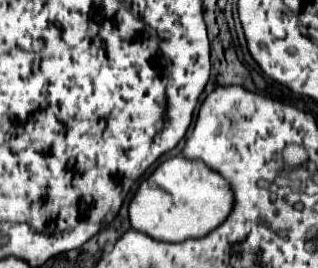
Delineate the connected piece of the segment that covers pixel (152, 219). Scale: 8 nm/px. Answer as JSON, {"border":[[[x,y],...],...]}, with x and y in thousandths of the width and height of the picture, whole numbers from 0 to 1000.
{"border":[[[541,586],[472,646],[403,765],[409,832],[421,854],[497,899],[566,907],[597,884],[642,884],[686,847],[730,780],[730,713],[717,683],[629,601]]]}

